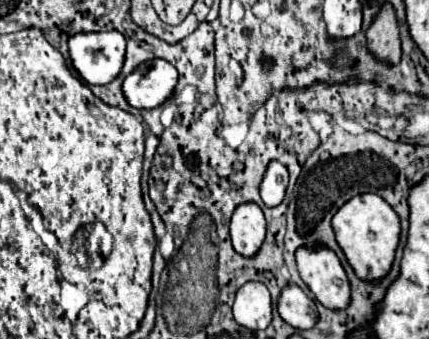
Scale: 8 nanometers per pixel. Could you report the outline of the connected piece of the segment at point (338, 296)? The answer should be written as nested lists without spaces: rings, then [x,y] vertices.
[[[299,246],[295,252],[301,280],[309,286],[313,296],[333,310],[347,308],[349,304],[349,280],[337,258],[327,246]]]

